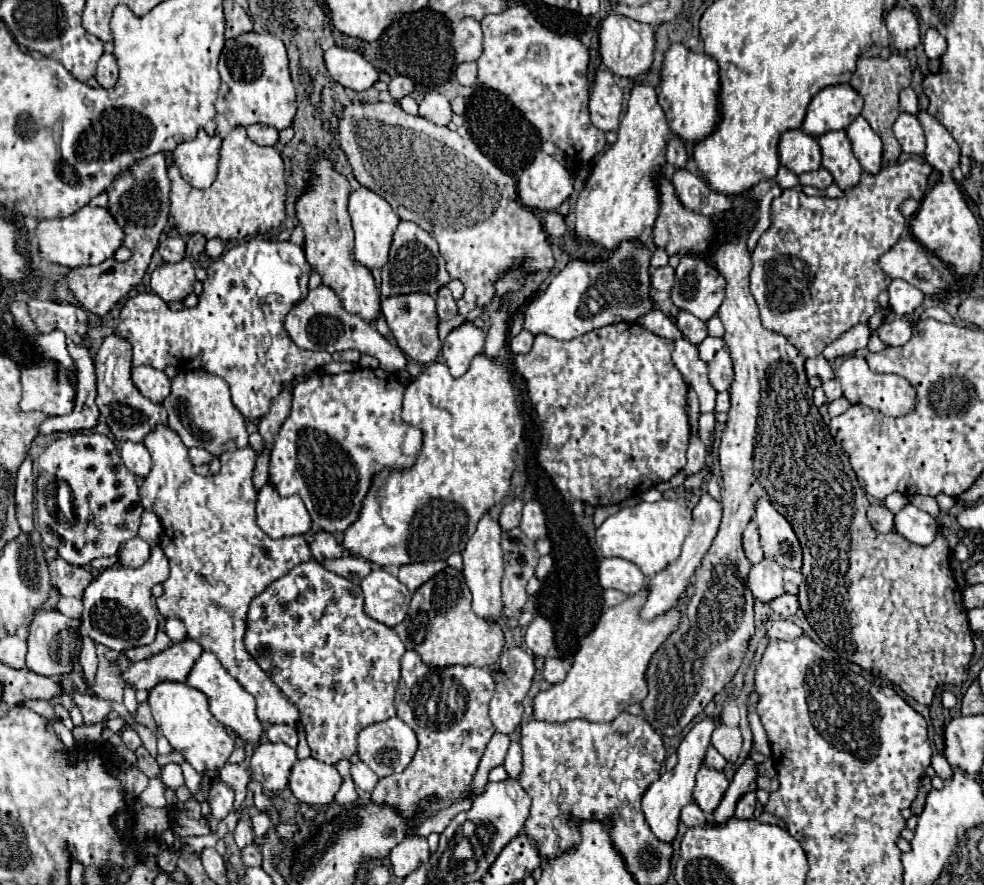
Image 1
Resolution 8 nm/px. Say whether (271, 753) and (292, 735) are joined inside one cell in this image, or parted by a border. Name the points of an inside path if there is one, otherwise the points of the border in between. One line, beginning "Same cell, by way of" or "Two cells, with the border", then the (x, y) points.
Two cells, with the border (264, 738), (266, 738), (267, 741), (270, 742), (283, 742), (284, 744), (290, 746), (290, 748), (296, 749)

